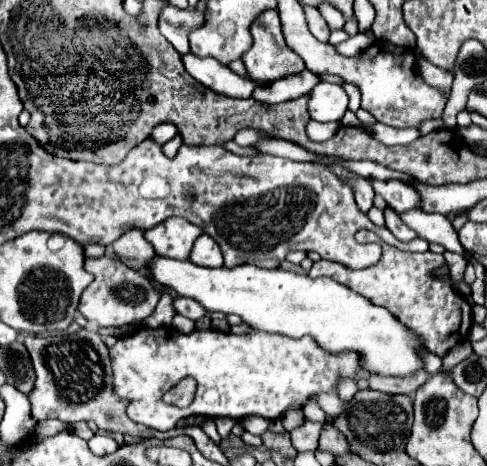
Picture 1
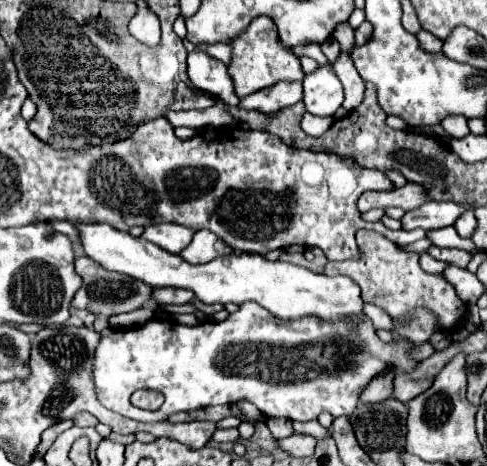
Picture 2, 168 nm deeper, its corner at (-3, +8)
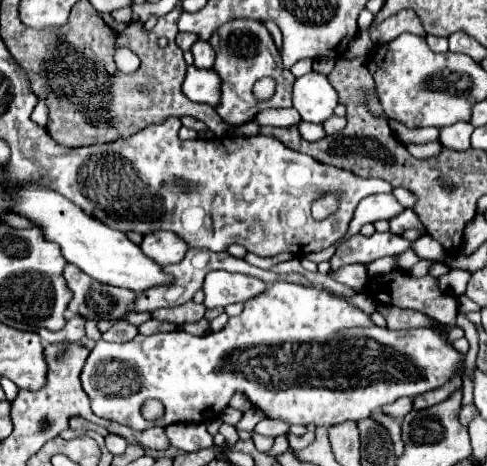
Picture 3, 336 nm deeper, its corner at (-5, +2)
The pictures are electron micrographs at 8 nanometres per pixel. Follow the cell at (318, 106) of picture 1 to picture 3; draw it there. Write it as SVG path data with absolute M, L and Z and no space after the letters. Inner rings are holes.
M313 70L295 80L293 106L301 114L301 120L323 124L333 116L337 104L337 90L333 90L333 84L325 74Z

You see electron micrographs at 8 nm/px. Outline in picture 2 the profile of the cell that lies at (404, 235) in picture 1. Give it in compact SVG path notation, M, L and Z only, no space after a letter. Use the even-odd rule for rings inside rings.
M429 202L427 206L419 206L419 208L405 212L405 216L401 218L401 224L405 230L413 230L413 228L437 230L437 228L455 224L455 220L463 212L465 212L465 208L455 202L439 202L439 204Z

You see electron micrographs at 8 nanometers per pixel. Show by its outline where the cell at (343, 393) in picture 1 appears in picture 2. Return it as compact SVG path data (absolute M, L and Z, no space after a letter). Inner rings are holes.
M383 374L383 376L377 376L369 386L367 386L367 392L363 392L361 396L361 402L367 402L367 404L375 404L375 402L383 402L387 398L393 398L393 374Z

